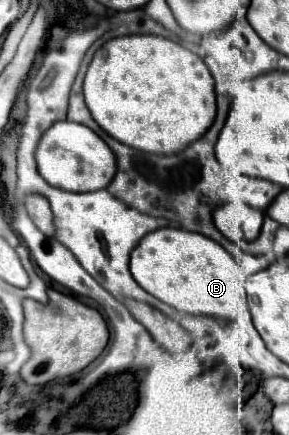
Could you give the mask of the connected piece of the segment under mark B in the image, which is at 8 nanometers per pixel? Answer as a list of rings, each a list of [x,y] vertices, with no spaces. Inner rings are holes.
[[[158,228],[144,236],[132,250],[130,272],[134,280],[158,300],[176,310],[200,316],[216,316],[218,320],[236,322],[248,316],[246,288],[240,266],[218,242],[182,228]]]

